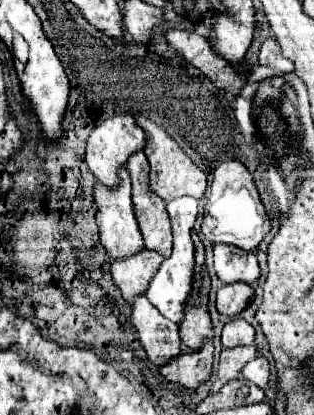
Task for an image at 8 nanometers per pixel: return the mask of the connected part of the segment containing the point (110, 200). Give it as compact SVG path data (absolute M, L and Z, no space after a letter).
M120 169L120 187L116 189L106 189L104 185L96 183L94 187L94 199L98 203L98 227L100 227L100 241L106 247L108 255L118 261L118 259L126 259L138 251L144 249L144 241L142 235L138 233L138 223L132 211L132 199L130 199L130 175L126 173L126 169Z

